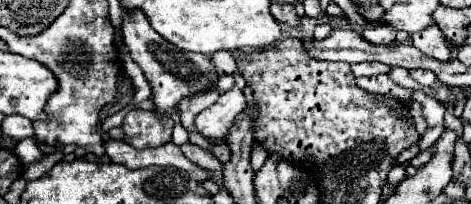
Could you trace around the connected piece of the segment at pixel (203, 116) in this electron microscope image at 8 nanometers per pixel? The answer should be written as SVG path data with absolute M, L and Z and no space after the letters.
M234 86L232 90L224 92L214 106L210 106L208 110L202 110L196 116L194 128L198 134L202 134L206 138L222 140L228 136L228 130L234 124L236 114L242 112L244 108L246 108L244 92Z

